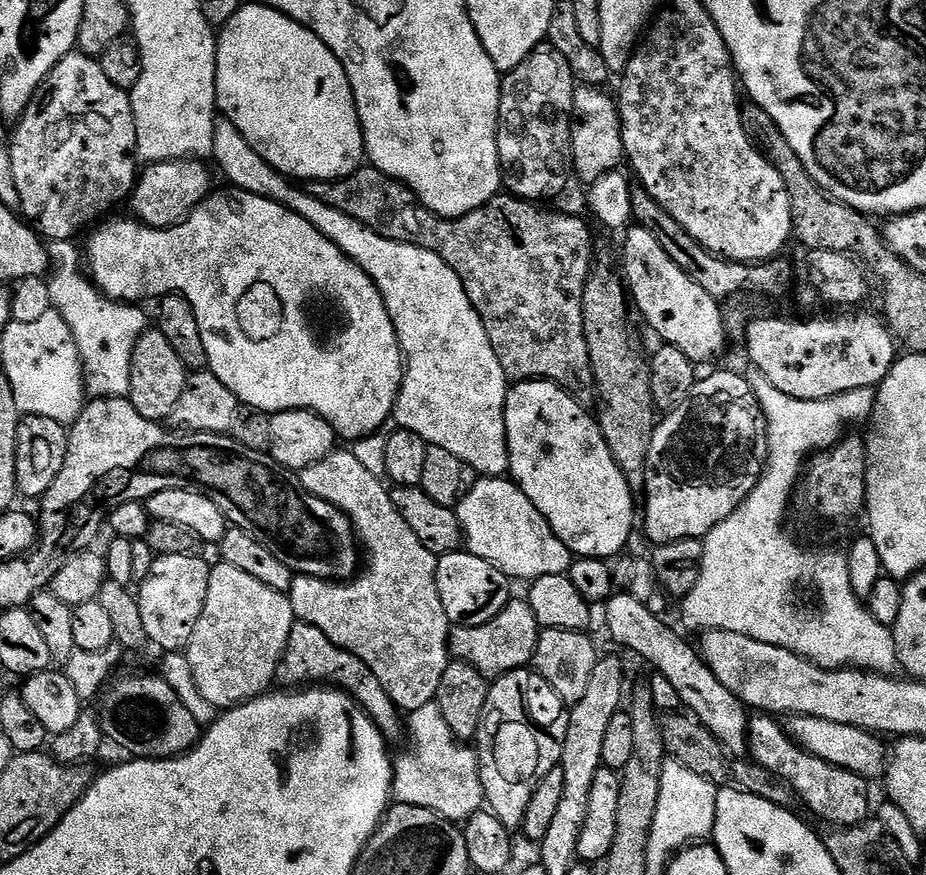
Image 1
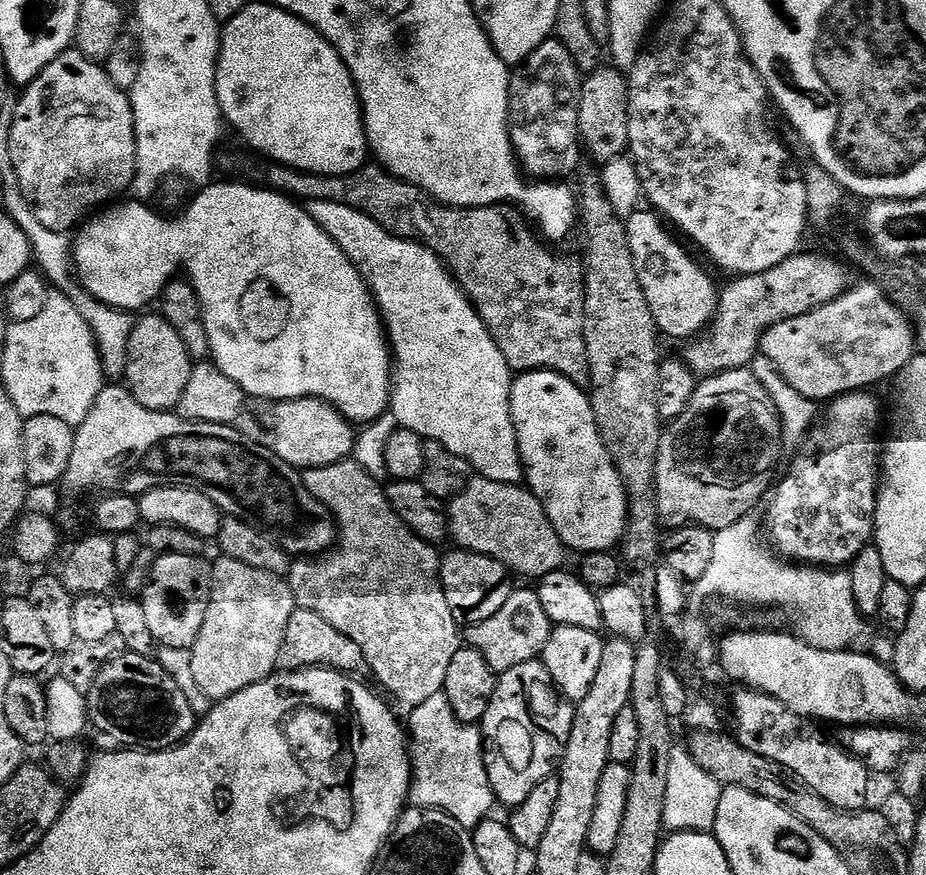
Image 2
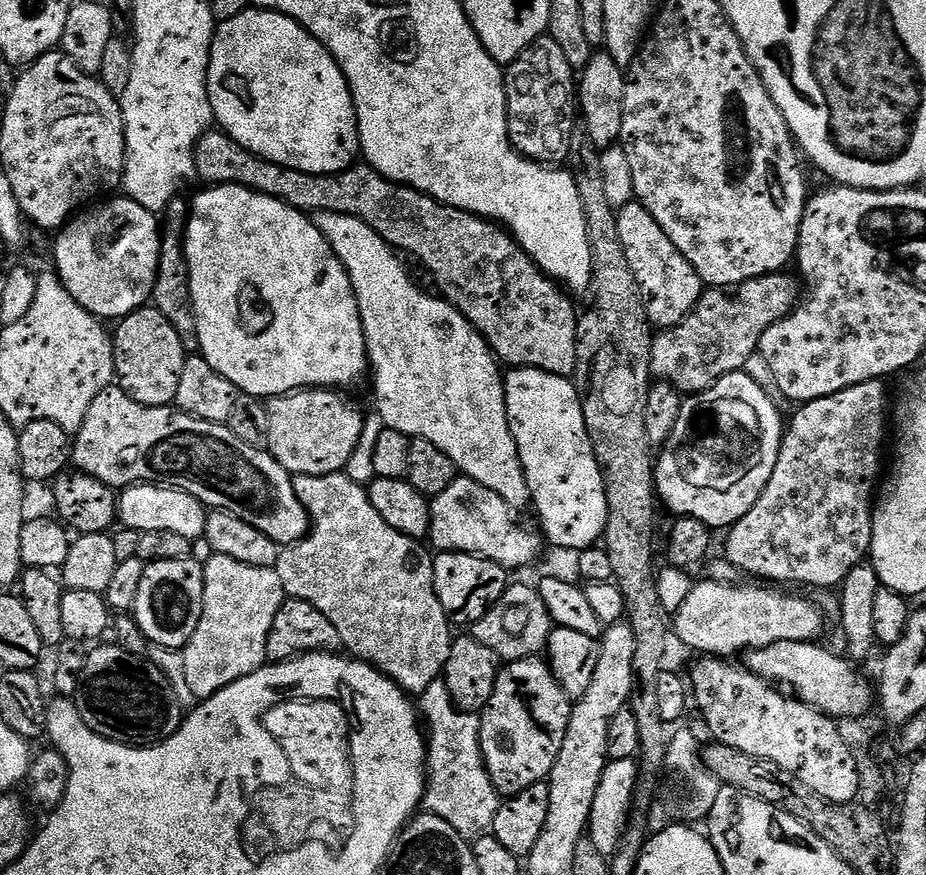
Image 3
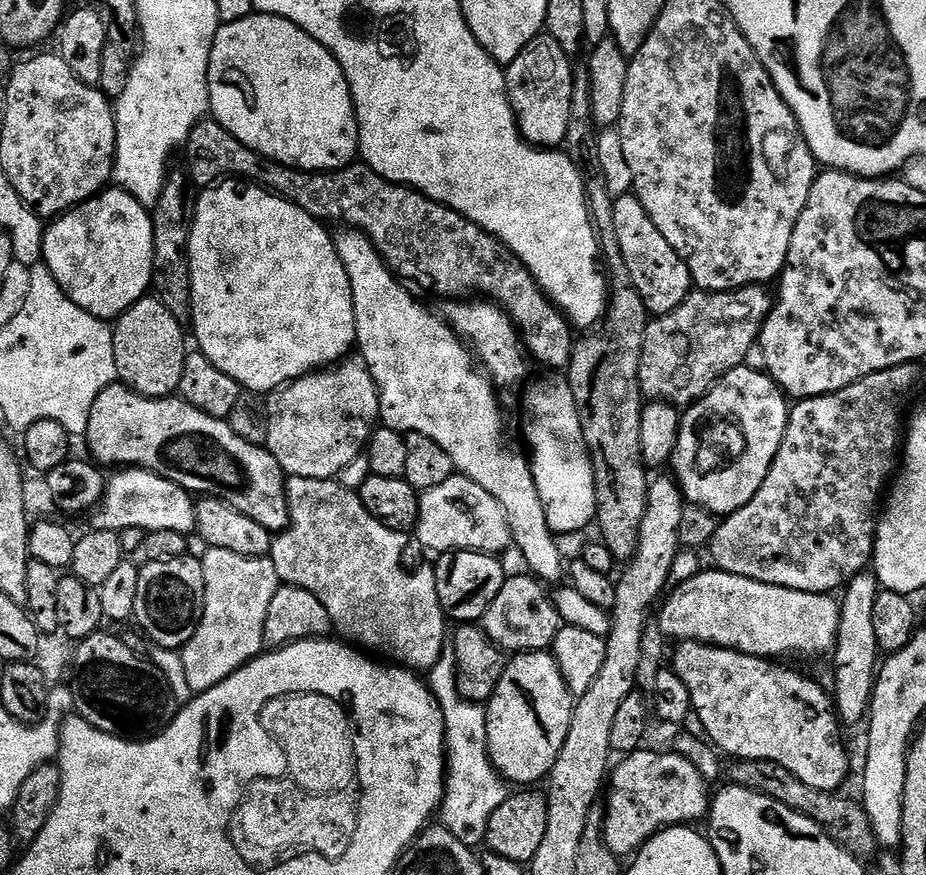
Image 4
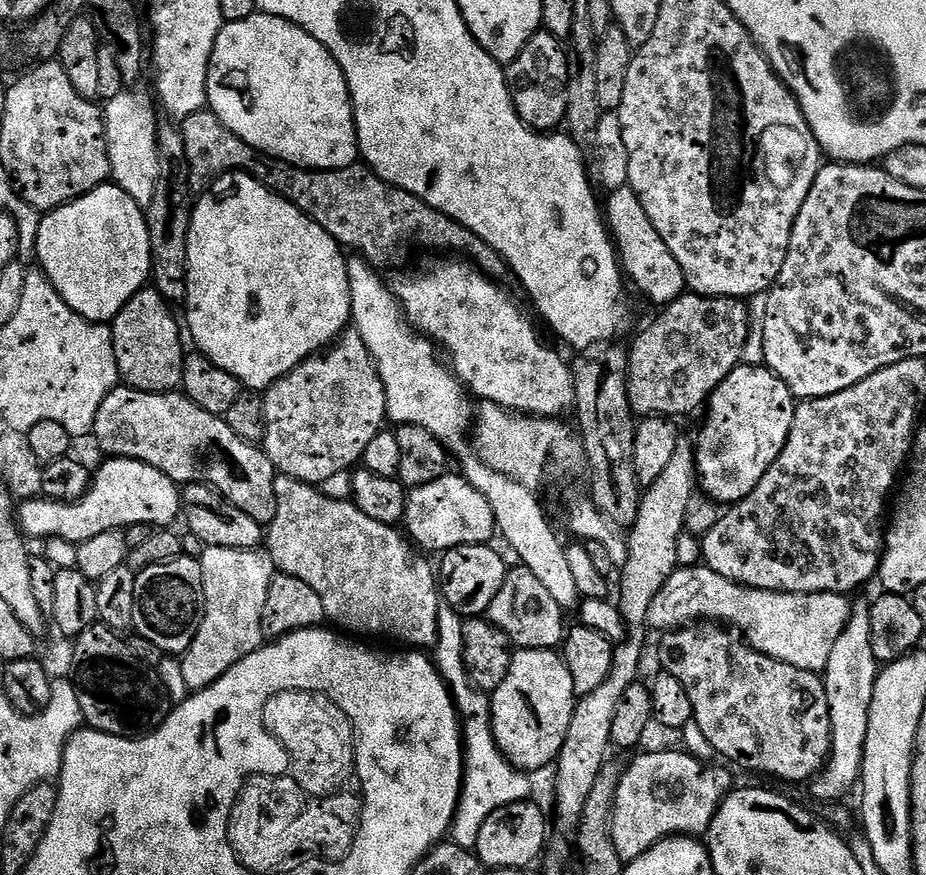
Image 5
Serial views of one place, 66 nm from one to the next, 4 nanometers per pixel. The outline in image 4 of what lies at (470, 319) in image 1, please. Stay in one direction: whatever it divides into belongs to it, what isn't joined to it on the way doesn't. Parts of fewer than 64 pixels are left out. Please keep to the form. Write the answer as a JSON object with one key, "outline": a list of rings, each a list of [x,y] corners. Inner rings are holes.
{"outline":[[[344,228],[334,236],[336,249],[346,266],[350,278],[350,290],[354,298],[354,318],[356,319],[356,342],[359,359],[366,362],[371,370],[376,388],[380,392],[380,420],[383,427],[392,428],[405,434],[426,434],[433,442],[438,442],[454,462],[459,475],[470,478],[482,486],[506,510],[508,525],[512,531],[512,543],[524,555],[528,563],[527,571],[541,581],[565,579],[566,560],[560,557],[557,537],[546,522],[546,510],[542,498],[538,498],[538,486],[534,486],[532,466],[527,459],[507,452],[500,445],[500,404],[496,401],[497,389],[491,379],[482,374],[474,359],[474,353],[460,335],[448,325],[447,320],[436,316],[428,308],[423,308],[406,289],[395,272],[380,256],[380,251],[370,242],[370,238],[354,228]]]}

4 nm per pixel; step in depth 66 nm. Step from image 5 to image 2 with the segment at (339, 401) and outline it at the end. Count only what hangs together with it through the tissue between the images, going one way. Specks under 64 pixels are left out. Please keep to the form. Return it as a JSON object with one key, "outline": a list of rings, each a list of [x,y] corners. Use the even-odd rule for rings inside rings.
{"outline":[[[277,400],[265,408],[268,409],[259,413],[260,422],[270,444],[272,440],[271,455],[281,465],[289,464],[297,470],[321,468],[339,464],[353,455],[353,425],[331,404],[323,400]]]}

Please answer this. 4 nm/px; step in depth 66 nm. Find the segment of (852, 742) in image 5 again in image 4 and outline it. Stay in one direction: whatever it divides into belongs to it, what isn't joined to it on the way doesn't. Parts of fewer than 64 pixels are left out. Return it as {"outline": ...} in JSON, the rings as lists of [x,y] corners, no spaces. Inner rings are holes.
{"outline":[[[871,571],[859,572],[843,589],[842,603],[840,604],[840,625],[838,626],[834,657],[836,656],[836,692],[834,691],[834,707],[843,723],[856,724],[869,715],[872,703],[872,690],[878,675],[878,660],[880,652],[878,638],[874,638],[874,602],[876,595],[882,591],[875,575]]]}

